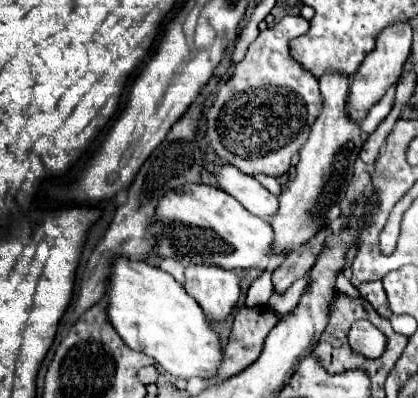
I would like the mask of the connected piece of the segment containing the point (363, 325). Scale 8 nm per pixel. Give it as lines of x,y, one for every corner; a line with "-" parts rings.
357,320
349,330
351,350
371,360
377,360
381,352
385,352
385,340
385,334
375,328
369,320

